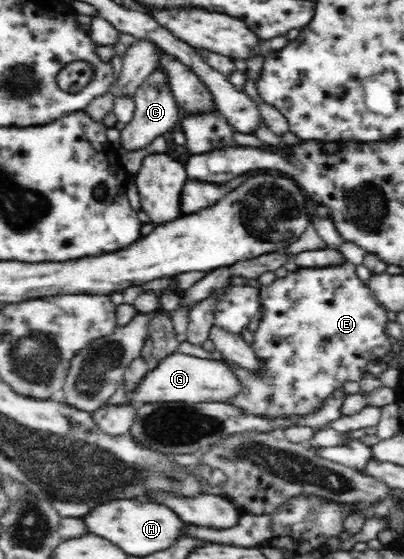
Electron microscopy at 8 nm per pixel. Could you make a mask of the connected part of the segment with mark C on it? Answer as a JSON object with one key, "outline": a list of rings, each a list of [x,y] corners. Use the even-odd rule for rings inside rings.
{"outline":[[[157,69],[152,75],[141,83],[141,87],[136,89],[132,97],[134,108],[129,120],[125,122],[125,127],[121,129],[121,146],[125,151],[139,151],[151,143],[156,137],[164,133],[173,133],[174,127],[180,118],[180,110],[172,93],[170,92],[166,77],[161,70]]]}

